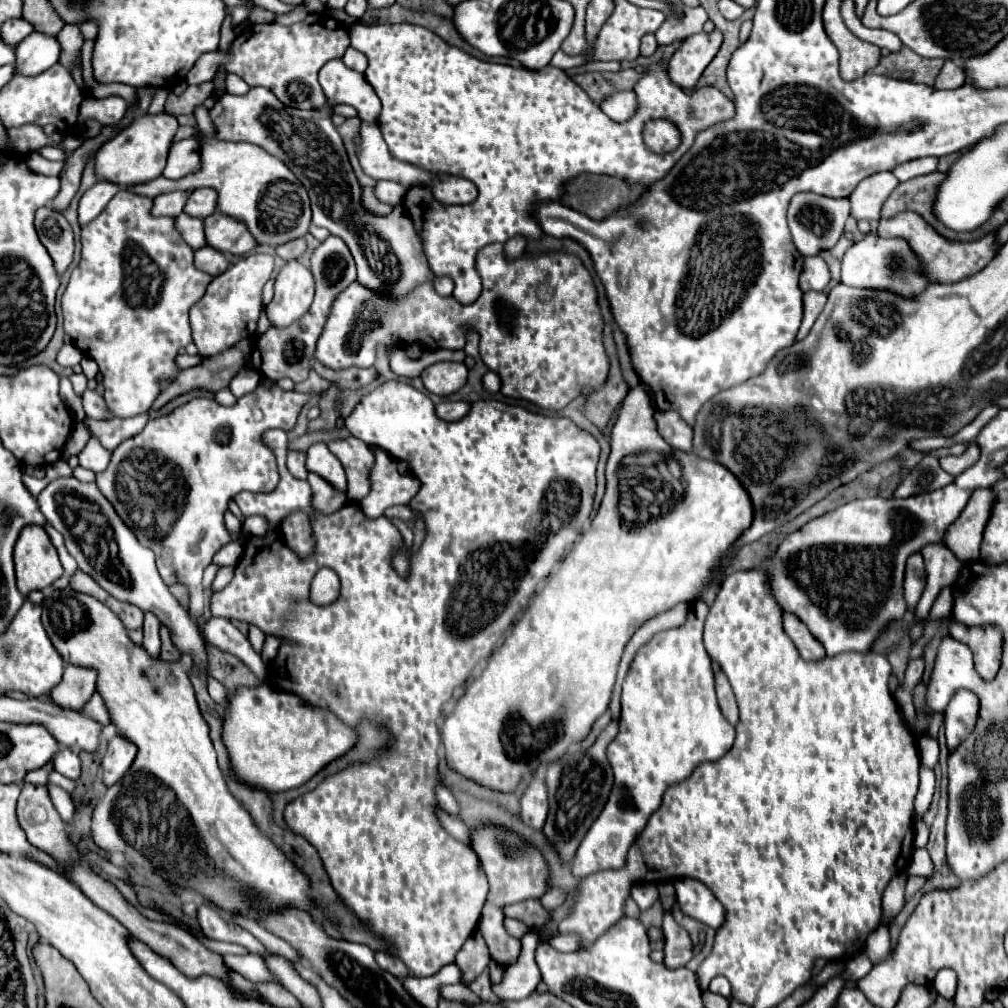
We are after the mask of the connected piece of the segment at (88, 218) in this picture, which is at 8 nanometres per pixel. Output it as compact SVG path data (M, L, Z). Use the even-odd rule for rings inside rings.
M93 184L79 200L79 224L87 226L89 222L93 222L105 210L107 202L117 190L119 188L113 188L113 184Z

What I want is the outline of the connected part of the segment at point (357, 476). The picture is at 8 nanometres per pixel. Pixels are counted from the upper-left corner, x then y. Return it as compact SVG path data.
M355 436L349 438L335 438L329 442L329 450L341 460L347 472L347 498L349 502L361 502L371 492L371 466L373 454L365 442L357 440Z

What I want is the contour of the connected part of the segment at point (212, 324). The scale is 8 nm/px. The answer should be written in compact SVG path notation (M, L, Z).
M251 254L237 264L229 266L227 272L219 274L207 286L205 296L191 308L191 330L193 342L201 356L213 356L237 340L255 336L257 320L263 310L261 290L273 272L273 256Z

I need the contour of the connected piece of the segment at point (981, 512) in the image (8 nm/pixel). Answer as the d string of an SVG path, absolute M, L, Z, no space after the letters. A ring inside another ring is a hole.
M975 490L961 512L961 516L947 528L945 532L945 546L961 560L971 562L979 560L979 544L981 532L985 530L985 520L989 520L989 504L993 504L993 496L989 490Z

